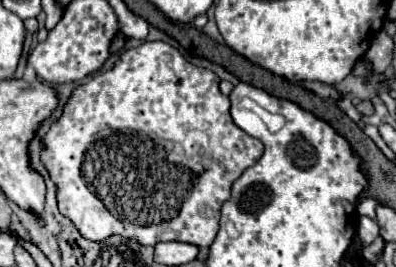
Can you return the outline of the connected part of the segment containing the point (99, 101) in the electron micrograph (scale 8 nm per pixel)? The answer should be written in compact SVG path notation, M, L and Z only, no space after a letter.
M163 41L141 43L137 49L125 51L113 69L99 73L91 81L75 87L69 103L63 109L61 119L53 123L49 133L43 137L43 143L45 143L45 151L41 155L41 161L45 163L51 179L57 185L59 211L77 225L83 237L91 241L103 241L105 237L117 233L127 239L135 239L141 245L155 245L157 241L185 241L185 243L197 245L201 251L207 251L217 235L219 211L221 211L221 205L229 199L233 181L237 181L237 177L241 177L241 173L247 167L255 165L257 159L263 155L263 143L247 135L243 129L239 129L233 123L231 111L229 111L229 97L225 97L219 91L219 77L209 69L203 69L185 61L185 57L175 47Z

